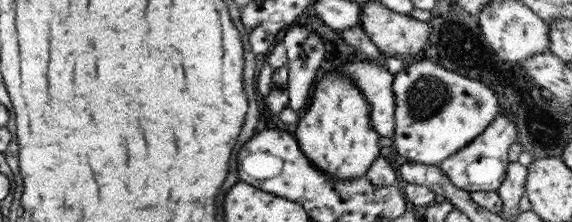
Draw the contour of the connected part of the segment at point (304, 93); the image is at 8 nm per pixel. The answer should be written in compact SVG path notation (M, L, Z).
M292 25L282 37L286 50L286 93L292 111L301 112L308 103L312 85L320 74L320 61L324 53L323 38L319 31Z

